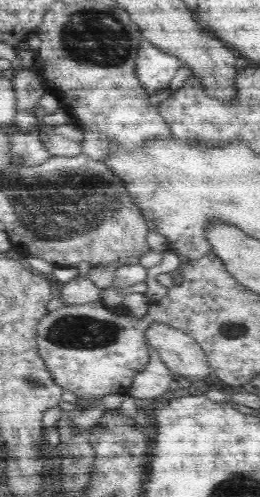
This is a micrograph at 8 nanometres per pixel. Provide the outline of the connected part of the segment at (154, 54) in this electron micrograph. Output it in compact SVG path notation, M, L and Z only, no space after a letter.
M143 42L137 56L137 76L147 93L153 95L169 88L171 78L181 68L181 60L165 54L149 42Z

